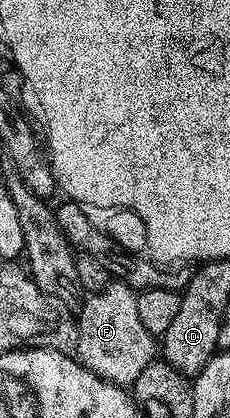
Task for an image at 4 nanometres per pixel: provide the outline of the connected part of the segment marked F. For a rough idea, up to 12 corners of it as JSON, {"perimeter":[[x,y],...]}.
{"perimeter":[[129,281],[76,314],[77,359],[123,388],[156,358]]}

